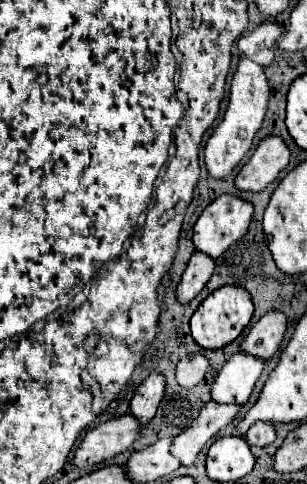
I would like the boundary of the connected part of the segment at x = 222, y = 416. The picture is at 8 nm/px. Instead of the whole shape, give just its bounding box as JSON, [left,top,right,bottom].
[170,402,240,466]

